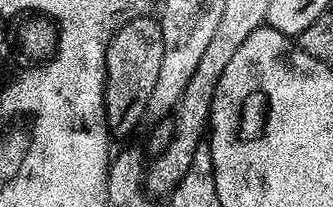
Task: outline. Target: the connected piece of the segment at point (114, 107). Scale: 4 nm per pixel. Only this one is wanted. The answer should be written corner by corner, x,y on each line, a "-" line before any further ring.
155,17
125,21
110,40
104,57
104,112
109,123
122,120
126,110
149,84
156,81
163,53
163,30

